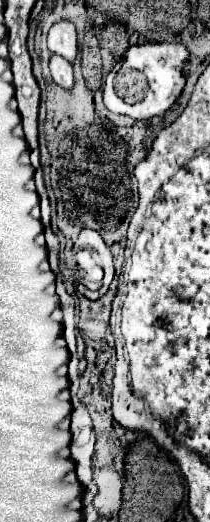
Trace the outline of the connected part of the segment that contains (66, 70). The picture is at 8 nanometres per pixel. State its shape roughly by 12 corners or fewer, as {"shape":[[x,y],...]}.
{"shape":[[53,54],[51,78],[65,90],[73,88],[73,66]]}

